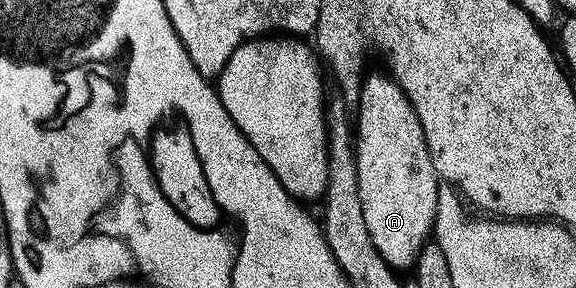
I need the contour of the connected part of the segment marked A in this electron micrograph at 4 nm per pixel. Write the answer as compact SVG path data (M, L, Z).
M372 84L361 87L354 145L357 192L360 196L360 208L364 212L364 224L368 224L368 236L372 236L372 244L376 244L380 256L384 256L387 264L394 267L395 271L403 272L402 270L409 271L413 267L426 243L431 241L432 231L438 221L440 183L415 109L405 96L397 97L384 96Z

